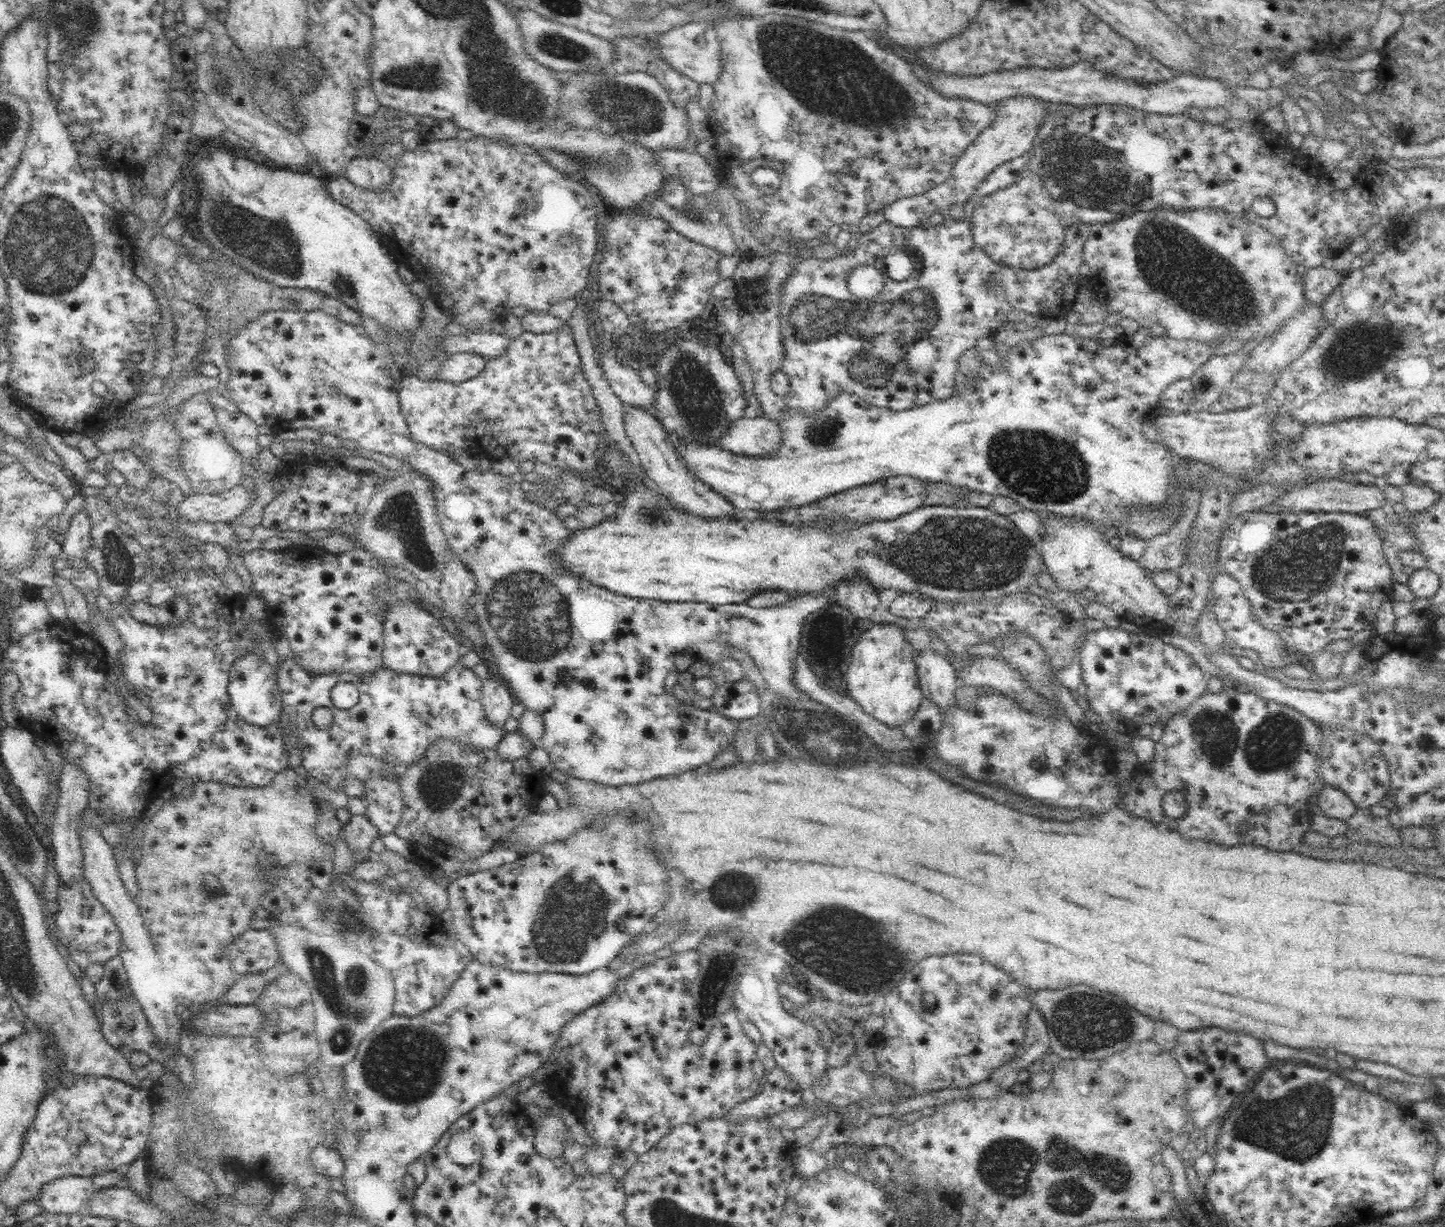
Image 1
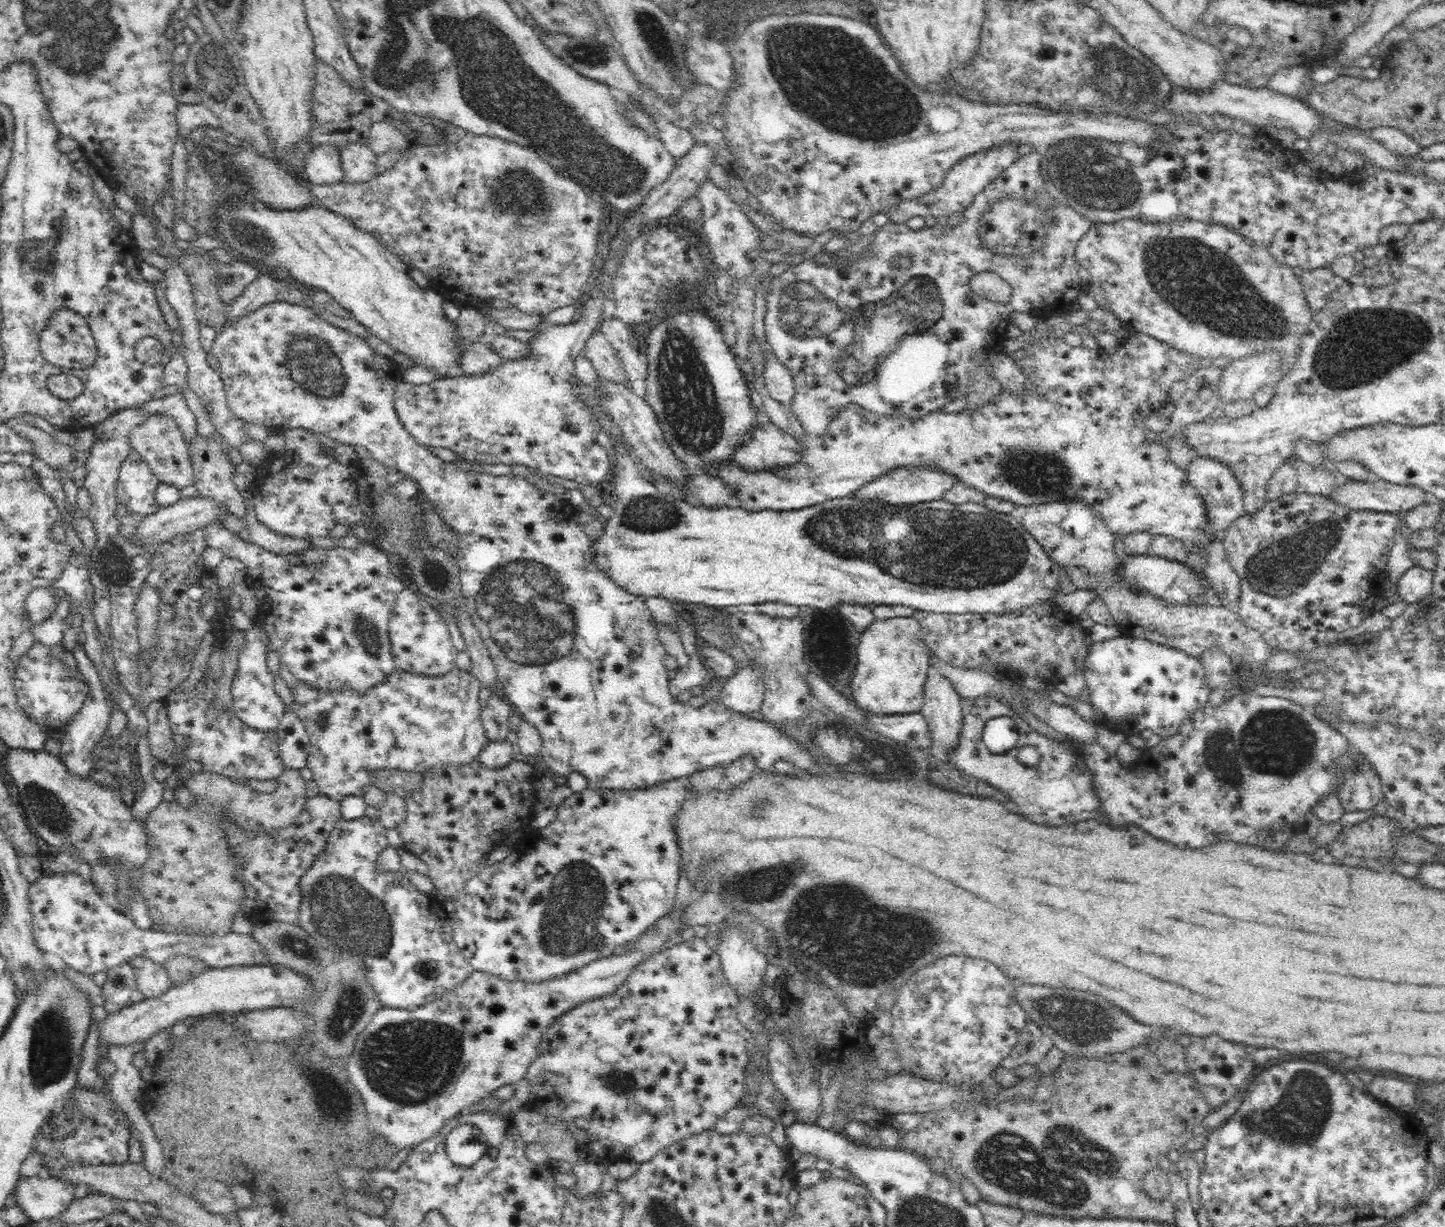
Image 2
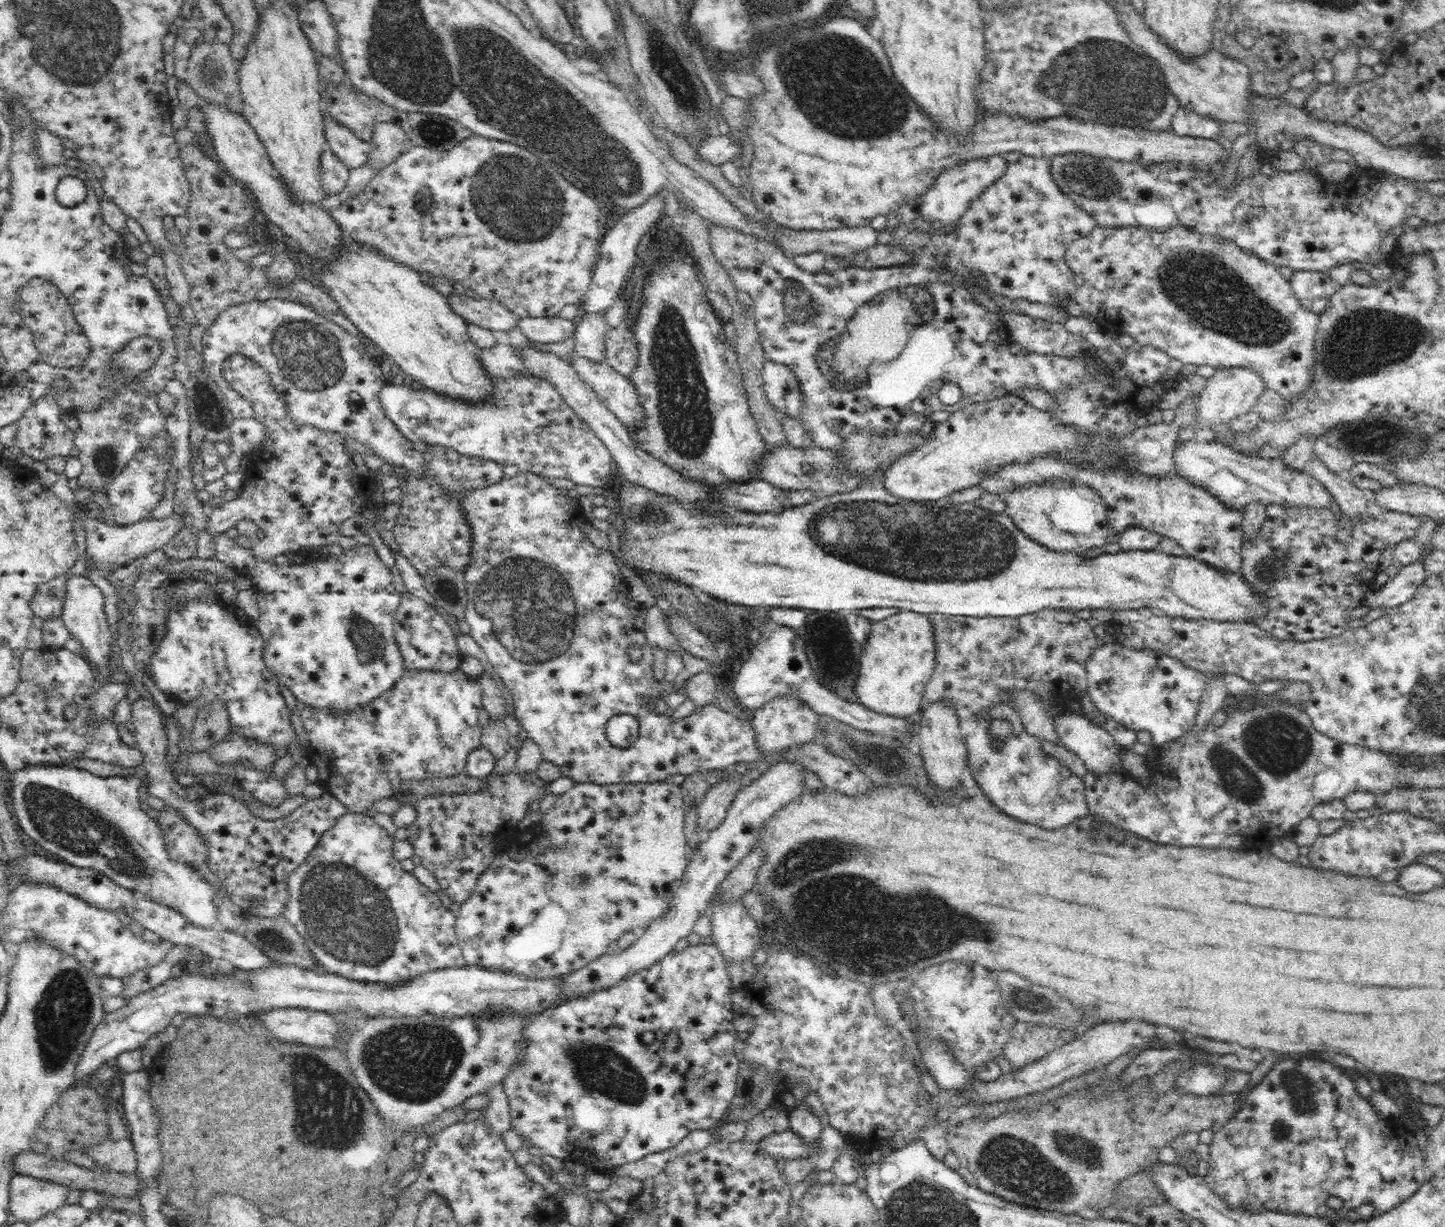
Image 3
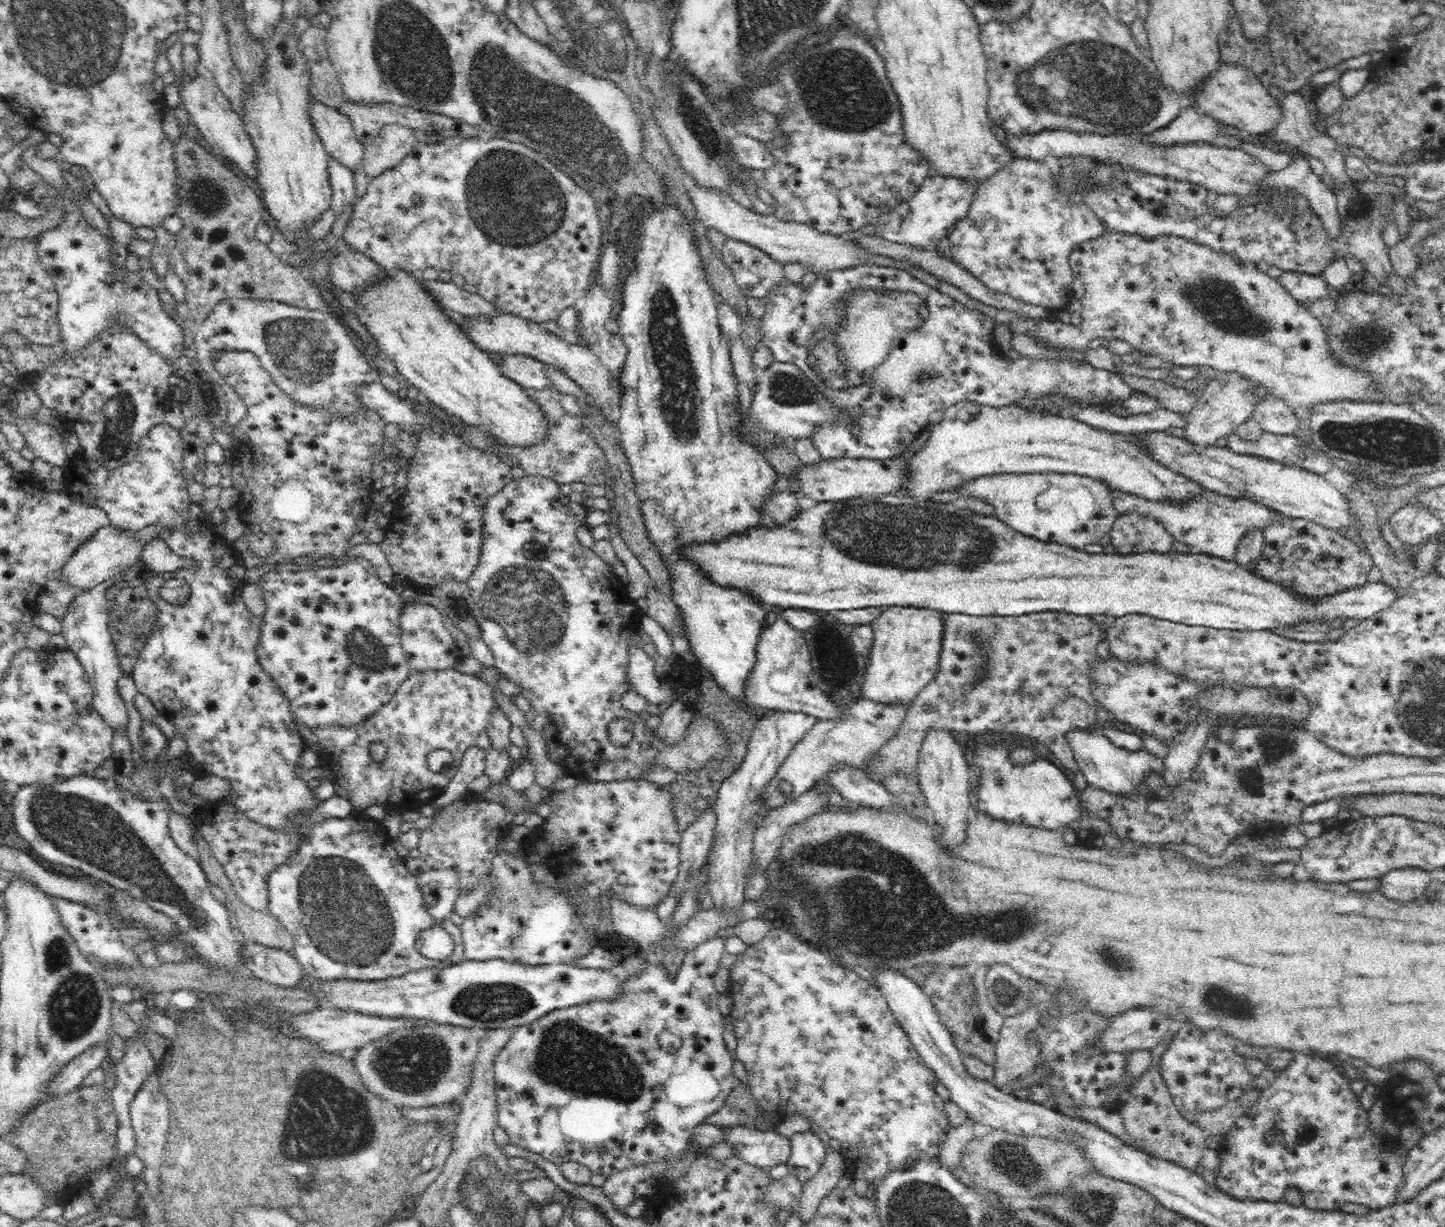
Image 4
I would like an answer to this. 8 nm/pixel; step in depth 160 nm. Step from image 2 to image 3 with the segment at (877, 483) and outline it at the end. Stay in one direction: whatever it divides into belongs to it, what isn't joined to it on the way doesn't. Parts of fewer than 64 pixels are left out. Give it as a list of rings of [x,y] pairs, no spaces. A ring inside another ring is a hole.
[[[1005,395],[988,401],[966,405],[959,411],[953,411],[947,421],[937,423],[935,440],[930,441],[924,448],[908,456],[900,457],[882,470],[882,487],[888,494],[908,500],[940,500],[952,493],[964,492],[978,485],[976,474],[988,467],[996,467],[1000,462],[1008,462],[1012,458],[1032,458],[1044,450],[1067,451],[1067,454],[1080,454],[1076,433],[1070,429],[1056,428],[1052,421],[1048,421],[1048,413],[1032,407],[1016,395]]]

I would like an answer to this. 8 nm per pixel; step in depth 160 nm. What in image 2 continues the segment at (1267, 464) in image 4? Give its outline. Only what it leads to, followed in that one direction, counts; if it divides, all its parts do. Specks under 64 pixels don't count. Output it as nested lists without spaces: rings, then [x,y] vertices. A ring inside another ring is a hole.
[[[1197,456],[1187,472],[1187,477],[1198,497],[1202,499],[1202,505],[1204,505],[1204,524],[1200,526],[1200,535],[1196,539],[1192,538],[1186,545],[1186,567],[1201,582],[1201,592],[1195,597],[1194,601],[1190,602],[1190,605],[1208,606],[1213,601],[1211,587],[1206,580],[1207,558],[1211,557],[1211,546],[1215,544],[1215,540],[1244,512],[1243,497],[1241,496],[1240,485],[1230,474],[1230,469],[1224,467],[1222,463],[1214,461],[1214,459]]]

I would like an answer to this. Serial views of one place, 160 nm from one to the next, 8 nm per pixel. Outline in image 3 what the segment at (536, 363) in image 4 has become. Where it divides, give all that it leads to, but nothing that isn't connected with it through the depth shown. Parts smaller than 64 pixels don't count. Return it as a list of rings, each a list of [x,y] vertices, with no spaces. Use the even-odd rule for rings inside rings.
[[[494,343],[480,350],[480,363],[488,378],[504,377],[516,370],[526,370],[522,359],[512,351],[511,345]]]

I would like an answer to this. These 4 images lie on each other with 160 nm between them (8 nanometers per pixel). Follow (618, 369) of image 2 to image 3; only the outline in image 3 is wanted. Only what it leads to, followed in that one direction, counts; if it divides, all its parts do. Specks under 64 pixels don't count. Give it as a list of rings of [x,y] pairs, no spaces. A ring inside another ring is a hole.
[[[602,314],[579,319],[575,327],[575,352],[594,363],[606,361],[606,322]]]

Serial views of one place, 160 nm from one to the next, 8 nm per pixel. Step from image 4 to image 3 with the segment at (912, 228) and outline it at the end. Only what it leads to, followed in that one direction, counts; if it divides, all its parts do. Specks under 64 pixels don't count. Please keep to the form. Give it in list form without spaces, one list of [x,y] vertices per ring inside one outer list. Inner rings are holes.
[[[994,154],[989,157],[962,161],[954,168],[946,170],[943,174],[940,174],[939,180],[928,190],[928,194],[919,196],[918,206],[920,206],[920,212],[924,212],[920,216],[925,220],[932,220],[932,218],[936,220],[938,218],[944,224],[957,222],[973,201],[986,190],[987,186],[1004,176],[1009,164],[1006,155]]]

